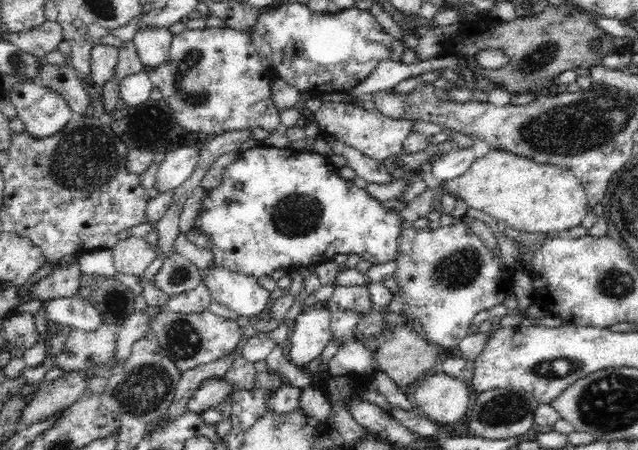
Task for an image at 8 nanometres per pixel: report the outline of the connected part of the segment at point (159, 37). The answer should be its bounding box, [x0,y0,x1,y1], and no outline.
[132,28,174,68]

